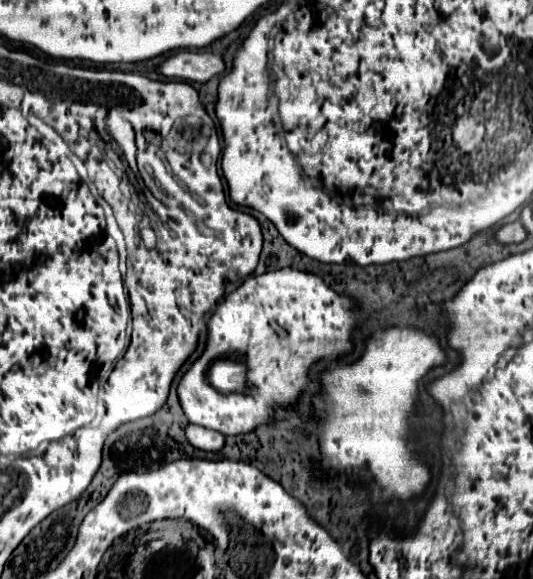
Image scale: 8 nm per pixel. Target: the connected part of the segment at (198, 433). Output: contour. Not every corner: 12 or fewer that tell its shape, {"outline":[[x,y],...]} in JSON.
{"outline":[[200,425],[186,427],[190,445],[202,451],[218,451],[224,435]]}

